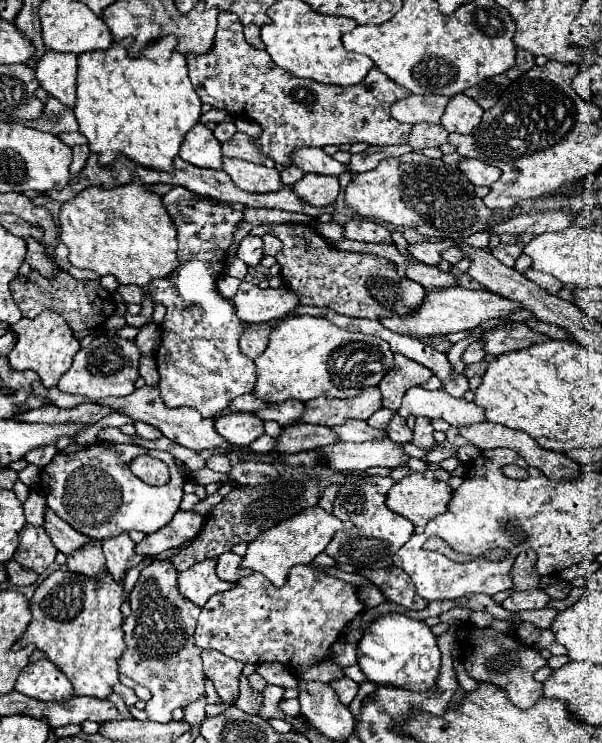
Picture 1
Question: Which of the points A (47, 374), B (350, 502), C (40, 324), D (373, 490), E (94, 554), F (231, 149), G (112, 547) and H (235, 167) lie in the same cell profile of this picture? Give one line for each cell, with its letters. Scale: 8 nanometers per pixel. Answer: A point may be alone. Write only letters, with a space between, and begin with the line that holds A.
A C
B D
E
F
G
H

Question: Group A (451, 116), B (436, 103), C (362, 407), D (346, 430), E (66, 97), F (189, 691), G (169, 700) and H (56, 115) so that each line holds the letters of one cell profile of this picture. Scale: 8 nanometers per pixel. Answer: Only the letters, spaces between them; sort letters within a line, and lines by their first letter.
A
B
C
D
E
F G
H

